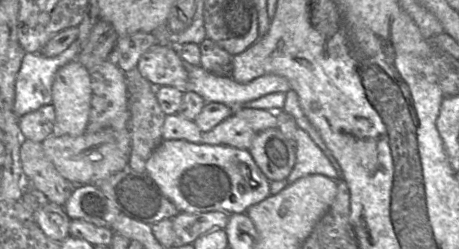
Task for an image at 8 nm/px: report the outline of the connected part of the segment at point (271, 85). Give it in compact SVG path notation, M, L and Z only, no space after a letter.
M184 61L188 73L188 90L196 92L206 103L223 103L231 108L261 98L271 93L291 91L288 80L279 75L268 74L247 83L236 82L229 76L218 76Z

